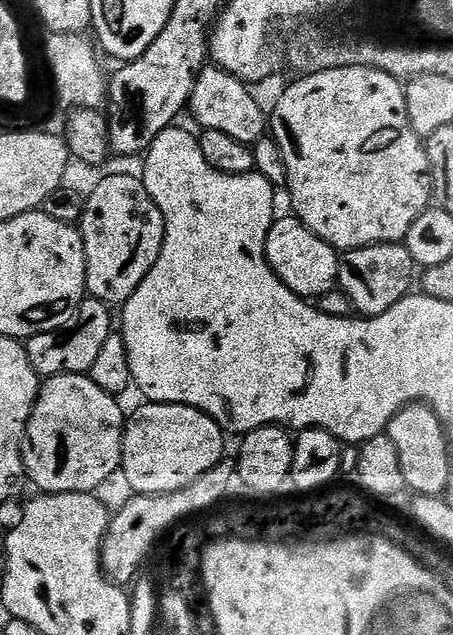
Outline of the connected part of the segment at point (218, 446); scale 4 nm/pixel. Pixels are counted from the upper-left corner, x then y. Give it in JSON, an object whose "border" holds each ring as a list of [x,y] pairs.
{"border":[[[152,402],[142,404],[142,407],[126,419],[126,425],[122,431],[122,464],[121,477],[126,477],[126,482],[131,486],[134,494],[167,494],[176,492],[192,480],[204,476],[212,467],[223,461],[226,450],[226,438],[223,428],[212,420],[204,412],[200,412],[191,406],[168,404],[167,402]]]}

